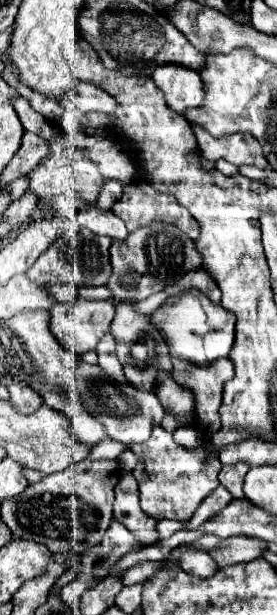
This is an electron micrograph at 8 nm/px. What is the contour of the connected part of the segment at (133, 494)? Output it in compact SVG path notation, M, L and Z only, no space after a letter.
M124 473L116 485L116 501L114 501L114 517L132 531L140 545L148 547L160 541L156 531L156 519L150 519L140 509L138 503L138 485L132 473Z

